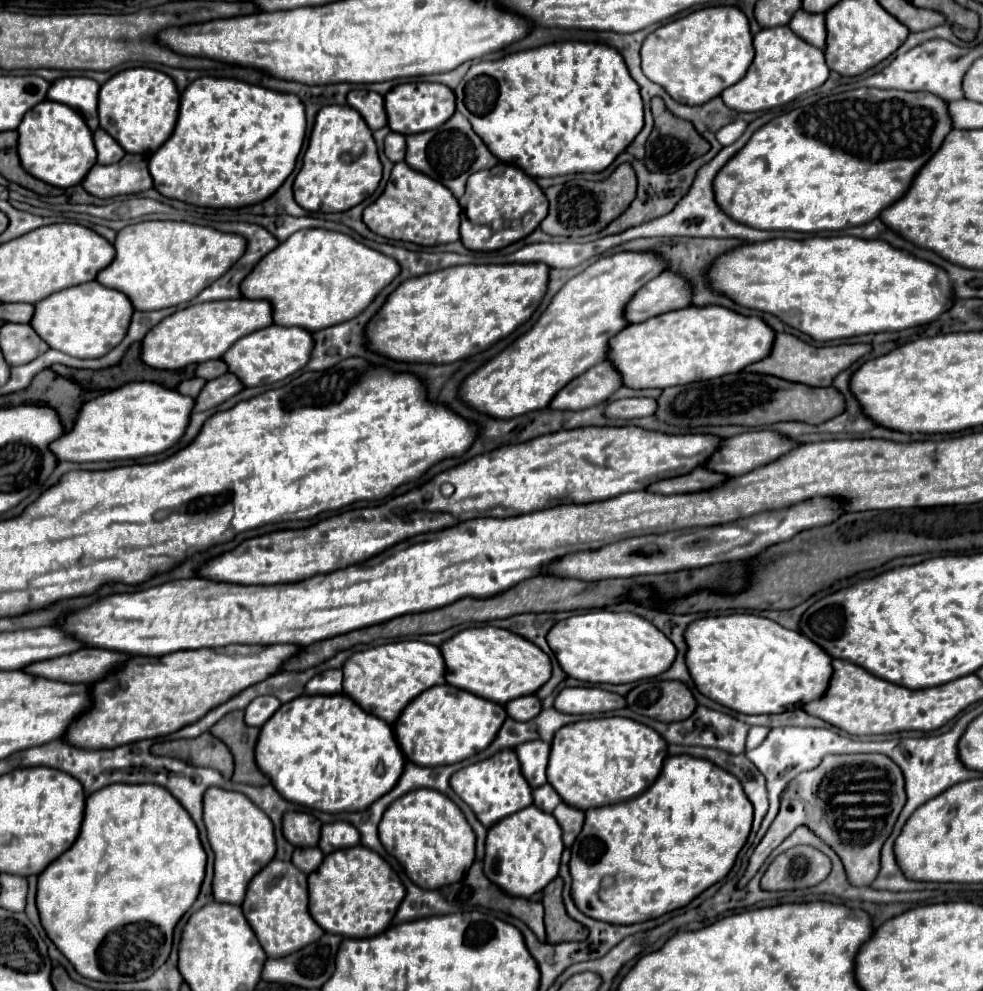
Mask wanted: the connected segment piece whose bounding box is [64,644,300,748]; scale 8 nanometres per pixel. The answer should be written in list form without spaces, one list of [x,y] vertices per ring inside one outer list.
[[[232,644],[226,648],[200,648],[198,652],[174,652],[158,658],[136,656],[132,662],[126,662],[114,674],[92,686],[94,704],[90,712],[82,714],[72,724],[64,738],[70,740],[70,744],[82,744],[82,748],[114,748],[146,738],[168,736],[188,724],[198,722],[202,716],[206,716],[206,712],[230,700],[230,696],[236,696],[244,688],[250,688],[276,674],[298,650],[300,646],[294,644],[272,644],[270,648],[262,648],[260,644]]]

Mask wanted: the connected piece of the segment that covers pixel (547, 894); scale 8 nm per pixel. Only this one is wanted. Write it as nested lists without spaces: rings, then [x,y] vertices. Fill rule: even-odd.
[[[556,878],[548,884],[542,896],[544,904],[544,924],[546,924],[546,942],[560,944],[560,942],[582,942],[588,936],[588,930],[572,920],[566,914],[566,908],[562,904],[562,880]]]

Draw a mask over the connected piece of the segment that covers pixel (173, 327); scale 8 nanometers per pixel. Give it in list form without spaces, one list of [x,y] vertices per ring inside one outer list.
[[[220,300],[182,308],[156,324],[142,340],[140,360],[158,370],[178,370],[188,364],[222,358],[222,354],[242,336],[272,324],[272,310],[266,300]]]

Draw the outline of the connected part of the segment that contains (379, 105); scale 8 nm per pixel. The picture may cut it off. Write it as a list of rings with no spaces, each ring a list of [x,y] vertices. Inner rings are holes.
[[[352,90],[348,94],[348,104],[362,114],[362,118],[366,120],[370,130],[378,130],[378,128],[386,126],[388,118],[386,118],[386,110],[384,110],[384,98],[380,94]]]

